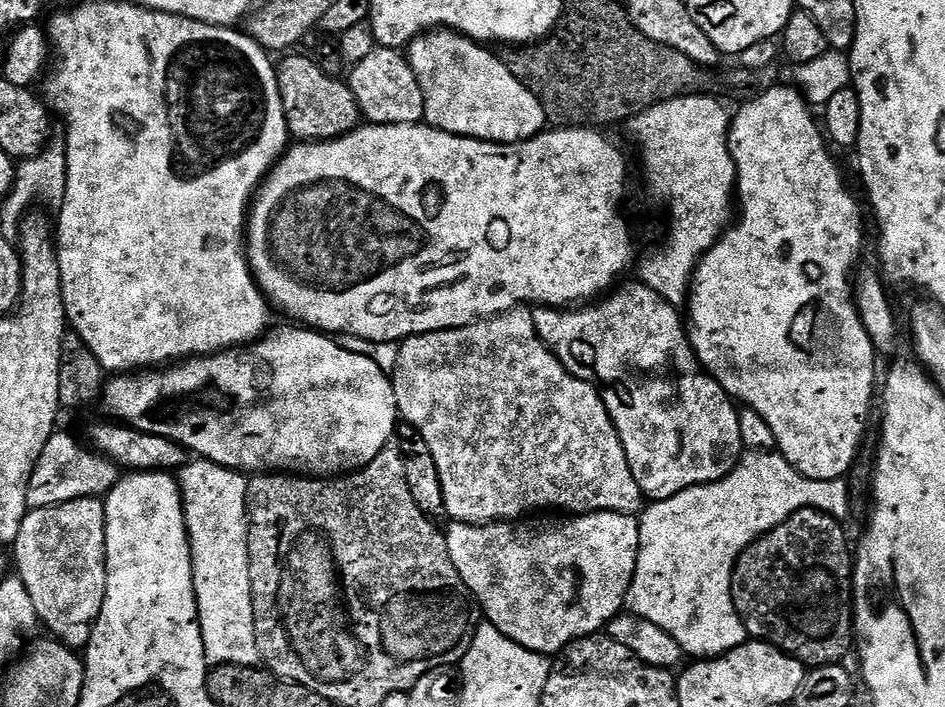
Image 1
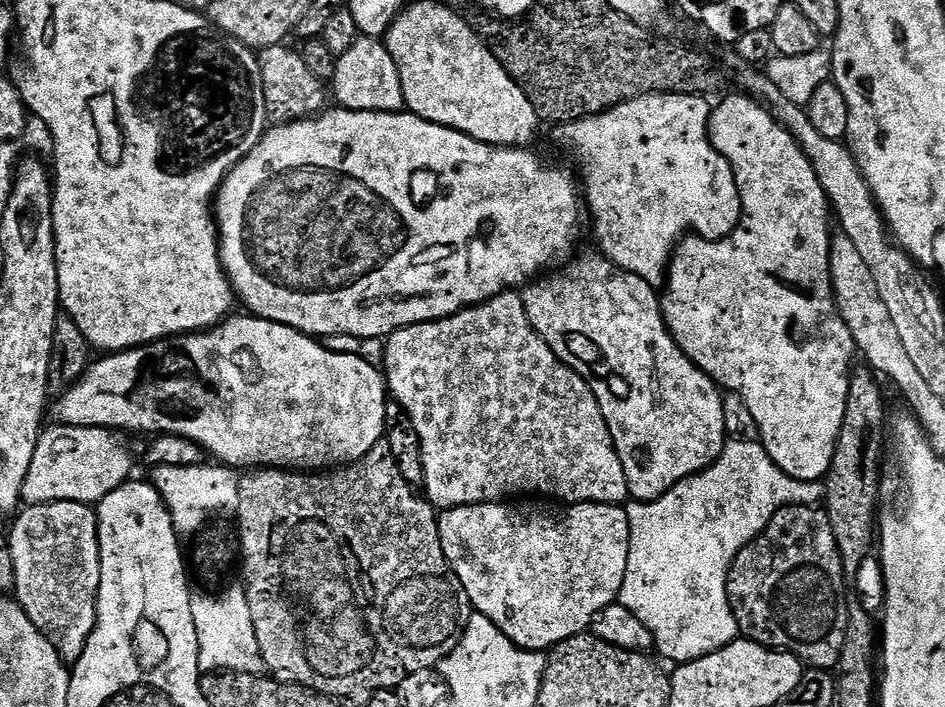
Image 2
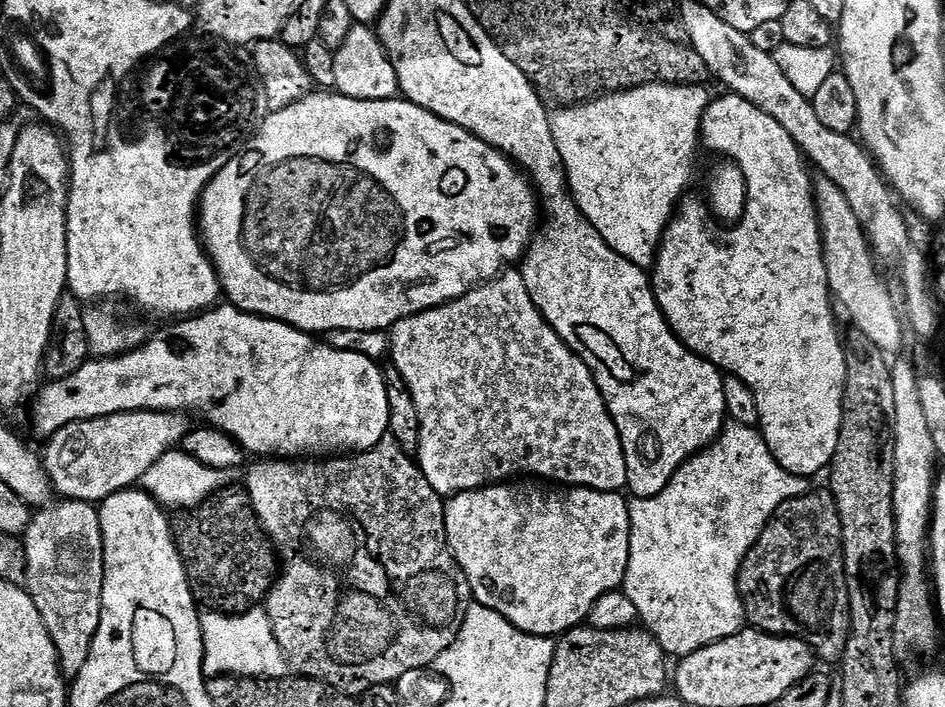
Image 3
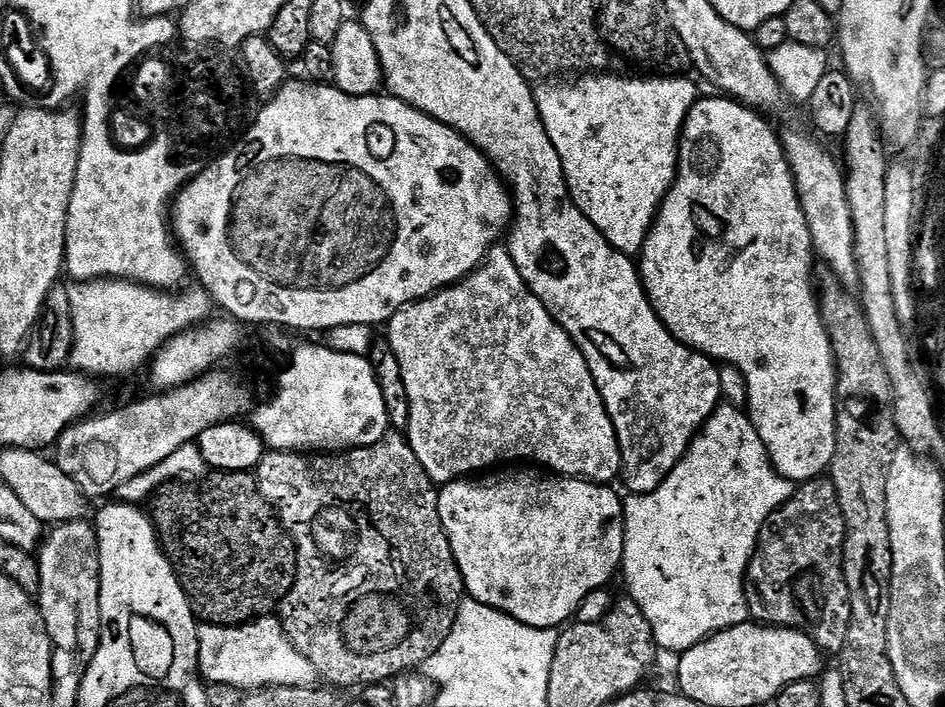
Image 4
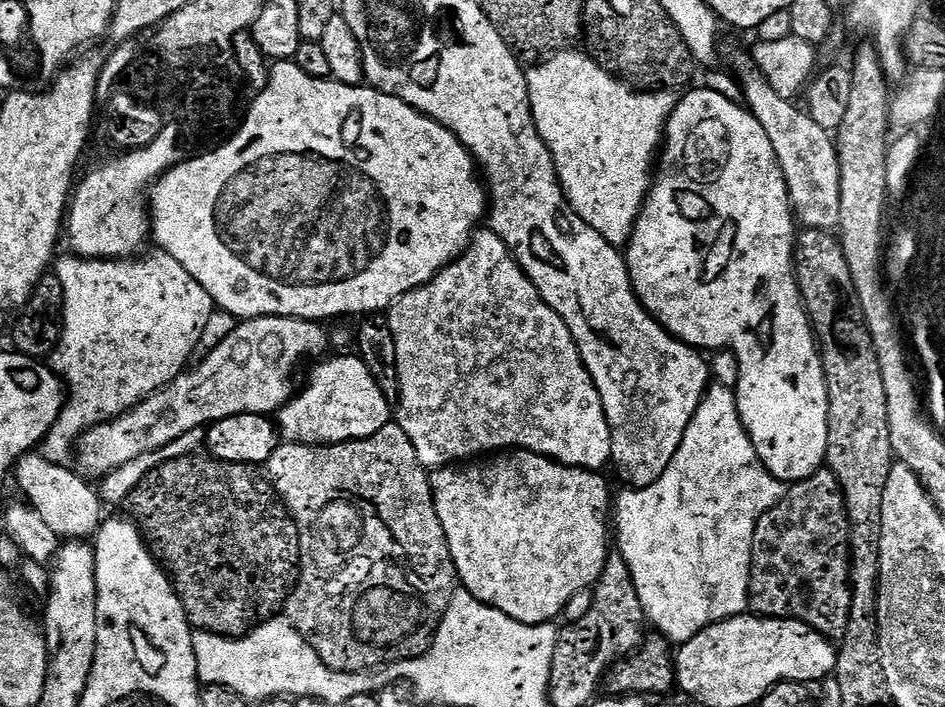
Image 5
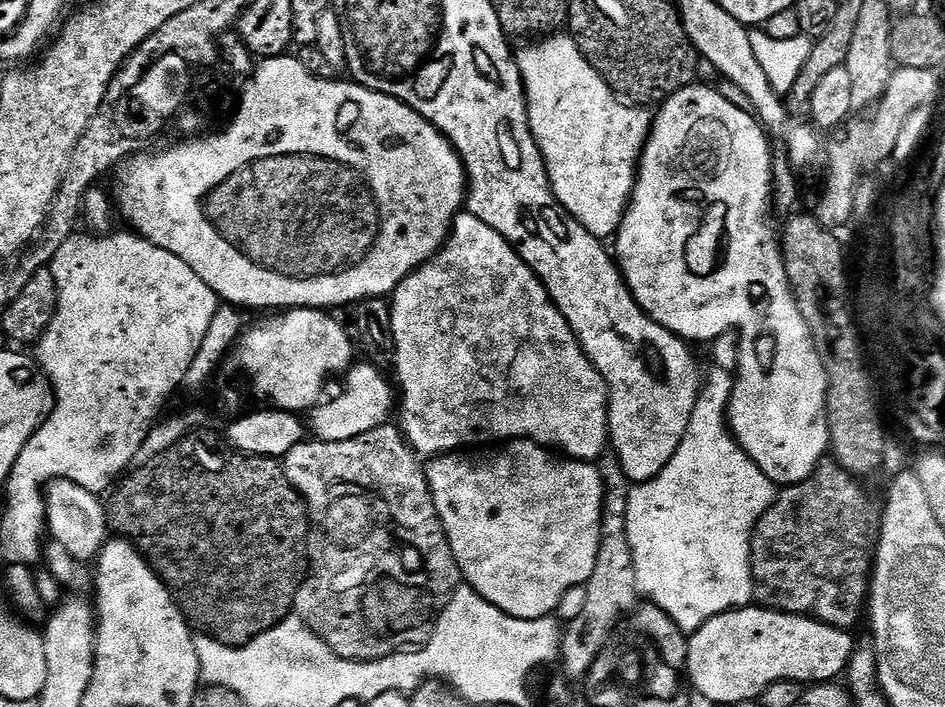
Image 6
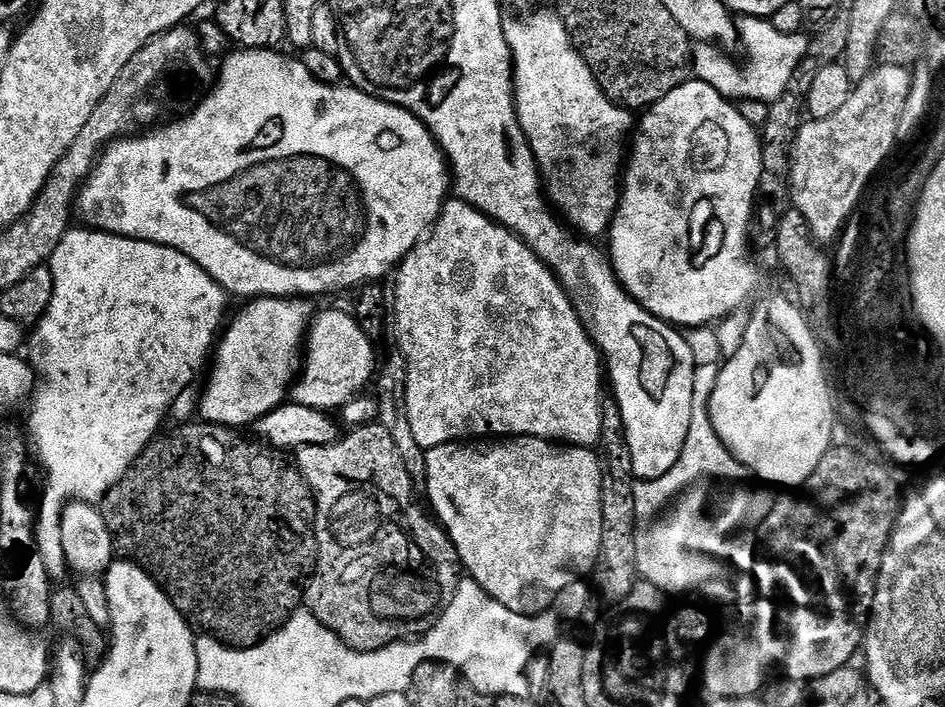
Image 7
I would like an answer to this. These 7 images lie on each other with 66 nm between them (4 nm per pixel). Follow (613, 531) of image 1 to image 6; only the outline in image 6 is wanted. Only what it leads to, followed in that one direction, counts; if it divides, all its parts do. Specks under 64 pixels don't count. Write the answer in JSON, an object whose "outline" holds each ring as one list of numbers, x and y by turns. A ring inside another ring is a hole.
{"outline":[[509,440,487,450,457,450,431,457,427,477,461,577,498,610,519,620,553,615,563,595,572,587,587,585,594,574,604,509,604,483,595,463,557,454,532,440]]}

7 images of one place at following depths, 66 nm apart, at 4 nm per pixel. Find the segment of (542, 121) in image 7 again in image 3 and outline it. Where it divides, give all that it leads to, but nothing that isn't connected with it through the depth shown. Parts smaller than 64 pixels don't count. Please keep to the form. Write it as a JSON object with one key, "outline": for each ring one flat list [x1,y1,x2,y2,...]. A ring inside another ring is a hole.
{"outline":[[643,84,637,88,627,88,624,92,609,92,586,100,582,104,575,104,569,108,556,108,551,113,554,146,558,146,558,154,562,154,564,169,568,175,568,191,571,192,579,206,584,219,602,234,602,238,622,258,634,262,639,268,651,269,656,263,656,252,660,248,660,240,664,237,664,230,674,219,677,208,685,199,688,187,692,184,692,171,696,168,696,155,702,152,702,137,700,127,704,121,704,112,710,103,709,89,698,84]]}

